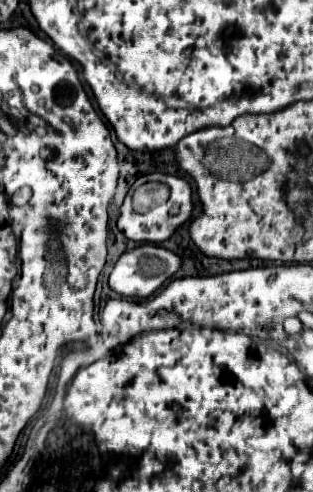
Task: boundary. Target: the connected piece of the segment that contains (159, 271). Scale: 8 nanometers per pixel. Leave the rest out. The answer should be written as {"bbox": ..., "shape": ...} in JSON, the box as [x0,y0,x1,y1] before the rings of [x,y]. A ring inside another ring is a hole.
{"bbox":[109,243,181,297],"shape":[[[145,243],[131,251],[125,251],[119,257],[119,261],[115,263],[115,267],[109,275],[109,287],[121,297],[149,297],[155,291],[159,291],[161,285],[165,281],[169,281],[177,273],[179,267],[181,267],[181,259],[175,253],[171,253],[165,247]],[[139,261],[141,261],[141,269],[139,269]]]}

